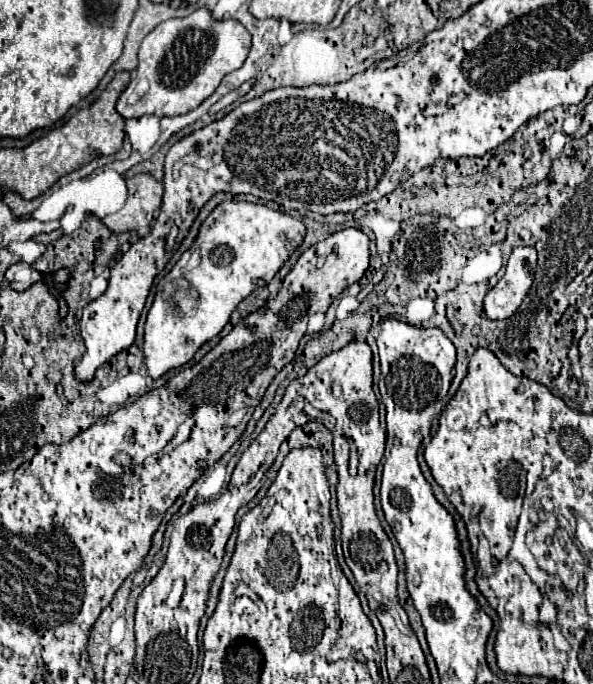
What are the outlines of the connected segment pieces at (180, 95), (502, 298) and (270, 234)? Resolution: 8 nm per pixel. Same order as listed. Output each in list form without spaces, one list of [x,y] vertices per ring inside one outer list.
[[[206,6],[196,8],[190,16],[160,22],[142,40],[136,78],[118,98],[116,110],[124,118],[144,114],[180,116],[194,110],[218,88],[228,72],[244,64],[250,42],[250,32],[238,20],[216,20]]]
[[[516,248],[506,264],[506,274],[500,282],[486,294],[482,316],[488,320],[506,320],[510,318],[524,296],[532,286],[536,270],[536,250],[534,248]]]
[[[220,202],[202,222],[194,244],[158,282],[158,292],[144,326],[148,374],[156,380],[192,360],[204,342],[220,334],[234,308],[252,294],[252,280],[262,278],[270,282],[302,244],[304,234],[306,228],[300,220],[264,204]]]

